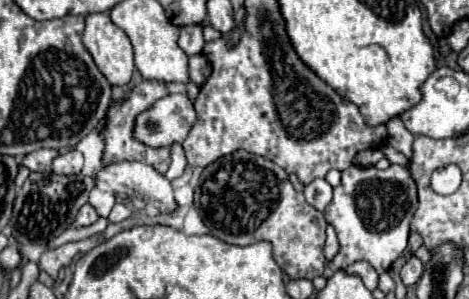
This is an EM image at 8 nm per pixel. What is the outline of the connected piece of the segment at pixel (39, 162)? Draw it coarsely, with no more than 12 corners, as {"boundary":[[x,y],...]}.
{"boundary":[[38,149],[26,155],[22,165],[44,171],[58,149]]}

